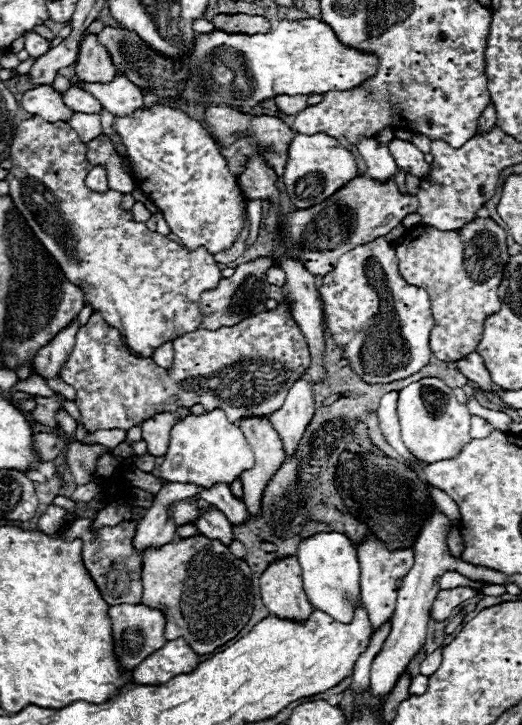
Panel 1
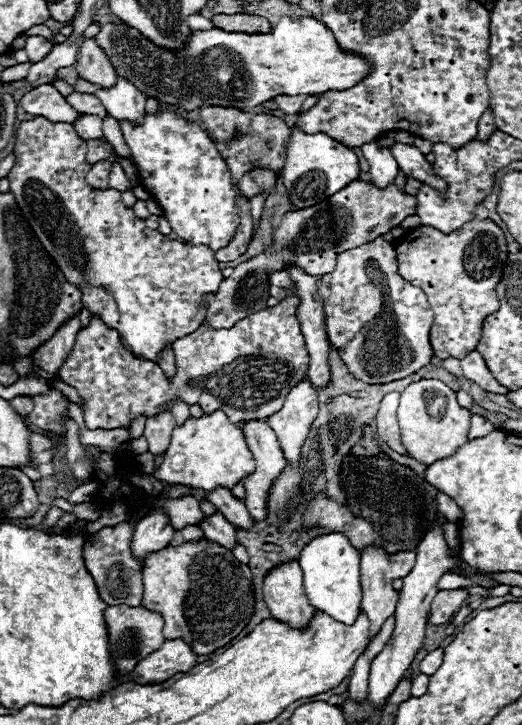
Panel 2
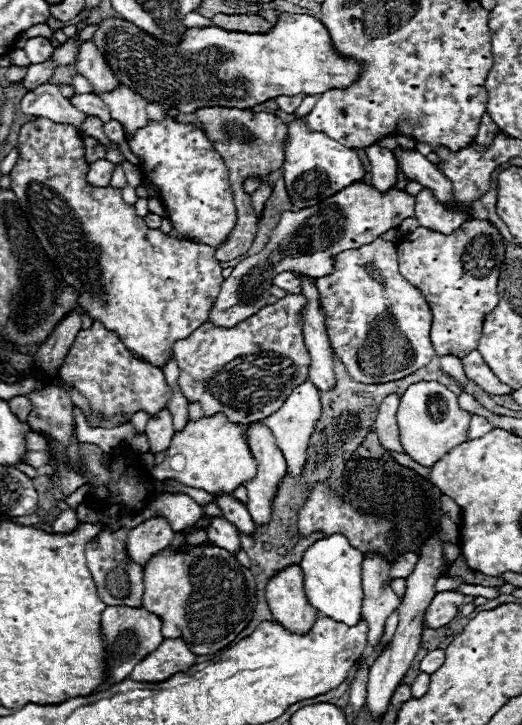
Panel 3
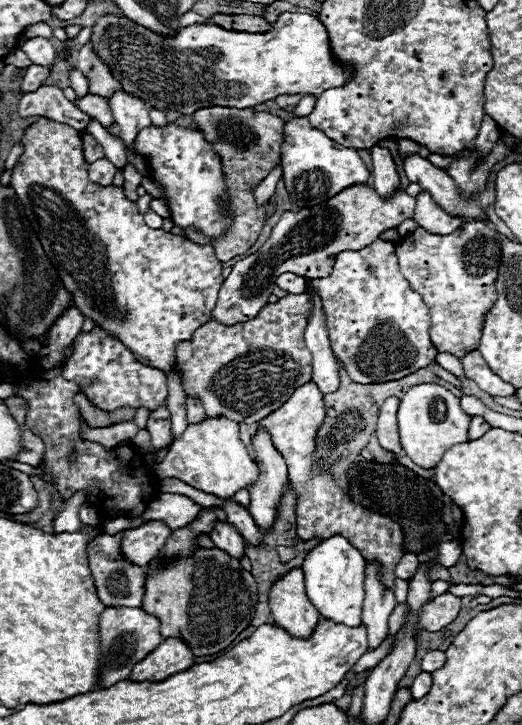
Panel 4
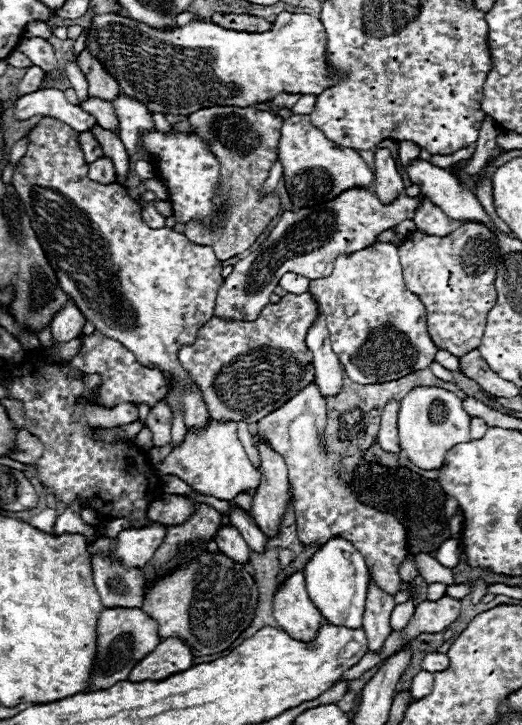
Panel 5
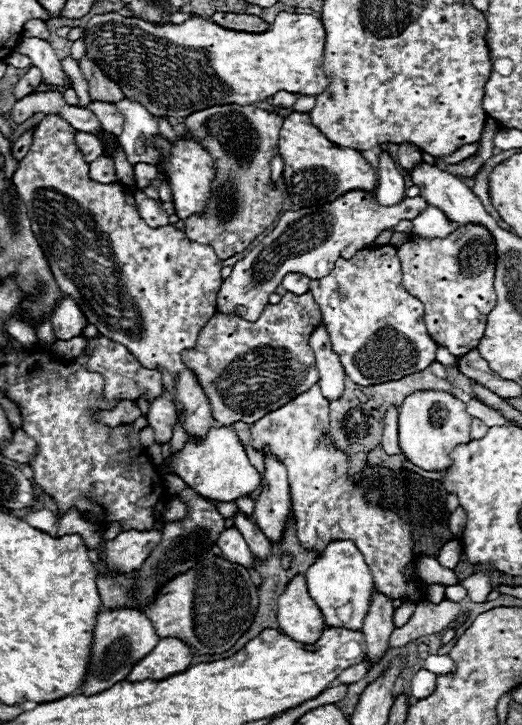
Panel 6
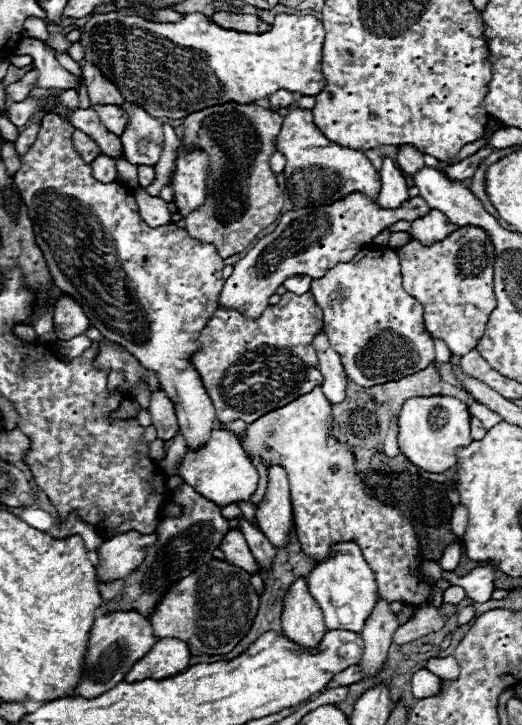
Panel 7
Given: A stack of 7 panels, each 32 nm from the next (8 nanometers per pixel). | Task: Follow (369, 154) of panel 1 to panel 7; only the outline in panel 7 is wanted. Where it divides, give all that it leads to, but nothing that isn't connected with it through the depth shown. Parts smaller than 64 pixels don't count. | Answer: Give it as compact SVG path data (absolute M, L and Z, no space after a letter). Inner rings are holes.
M382 158L382 168L378 170L378 174L380 174L380 192L376 202L382 208L396 208L410 198L406 178L392 158Z

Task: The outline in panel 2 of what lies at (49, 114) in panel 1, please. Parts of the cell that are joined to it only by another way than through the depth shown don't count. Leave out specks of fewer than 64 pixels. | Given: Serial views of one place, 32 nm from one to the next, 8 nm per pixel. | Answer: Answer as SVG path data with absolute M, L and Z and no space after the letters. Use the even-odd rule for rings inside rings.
M42 84L26 92L20 100L20 106L24 112L42 116L50 122L74 122L78 116L78 112L66 104L64 96L52 84Z

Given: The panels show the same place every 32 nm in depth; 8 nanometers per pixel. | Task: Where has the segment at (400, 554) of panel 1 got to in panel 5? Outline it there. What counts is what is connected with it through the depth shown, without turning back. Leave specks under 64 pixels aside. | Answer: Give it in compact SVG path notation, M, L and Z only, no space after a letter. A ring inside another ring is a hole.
M408 556L408 558L402 562L402 566L398 568L398 574L400 574L402 578L414 578L414 576L418 574L418 570L416 570L416 558L414 558L414 556ZM370 576L366 608L364 608L364 618L362 618L362 626L366 630L366 640L368 640L370 652L380 650L384 640L390 636L390 632L392 632L390 630L390 614L392 614L394 606L396 606L394 596L380 590L380 586Z

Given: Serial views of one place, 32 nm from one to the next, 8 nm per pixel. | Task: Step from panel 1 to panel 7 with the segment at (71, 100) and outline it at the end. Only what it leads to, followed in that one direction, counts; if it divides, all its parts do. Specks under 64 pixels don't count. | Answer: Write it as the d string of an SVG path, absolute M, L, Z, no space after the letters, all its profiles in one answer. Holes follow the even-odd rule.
M94 104L94 106L90 106L90 108L98 114L98 118L102 120L102 124L106 126L108 132L112 132L112 134L116 134L116 136L120 136L120 134L124 132L128 116L126 116L118 106L112 106L112 104L104 104L104 106Z

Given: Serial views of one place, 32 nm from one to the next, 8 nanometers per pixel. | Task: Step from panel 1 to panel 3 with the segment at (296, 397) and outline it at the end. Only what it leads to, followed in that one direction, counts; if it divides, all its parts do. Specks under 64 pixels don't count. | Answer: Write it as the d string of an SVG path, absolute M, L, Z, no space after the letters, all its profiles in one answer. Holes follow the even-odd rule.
M304 382L304 384L300 384L300 386L296 386L292 390L292 394L286 398L284 406L278 412L274 412L266 420L262 420L274 432L278 448L282 450L282 454L286 458L288 470L294 472L294 474L302 472L302 464L304 464L304 458L306 458L306 444L308 444L308 438L310 438L318 418L320 418L320 394L318 394L318 388L312 382Z

